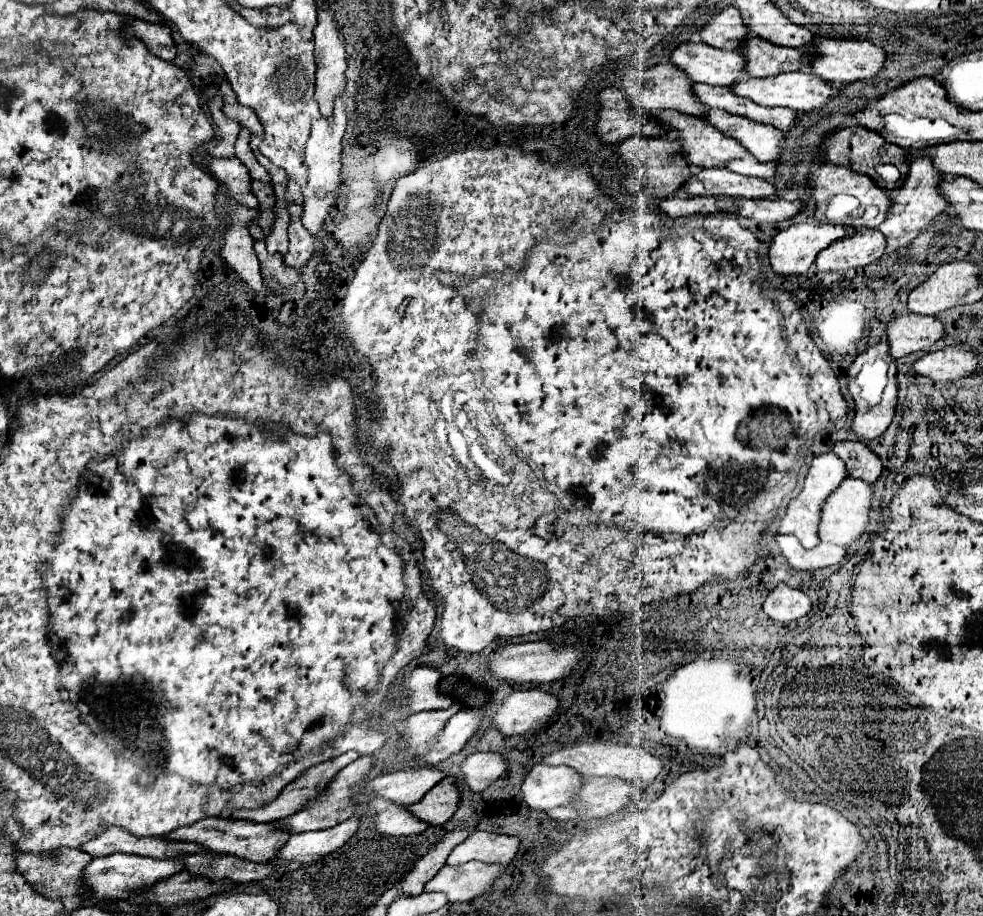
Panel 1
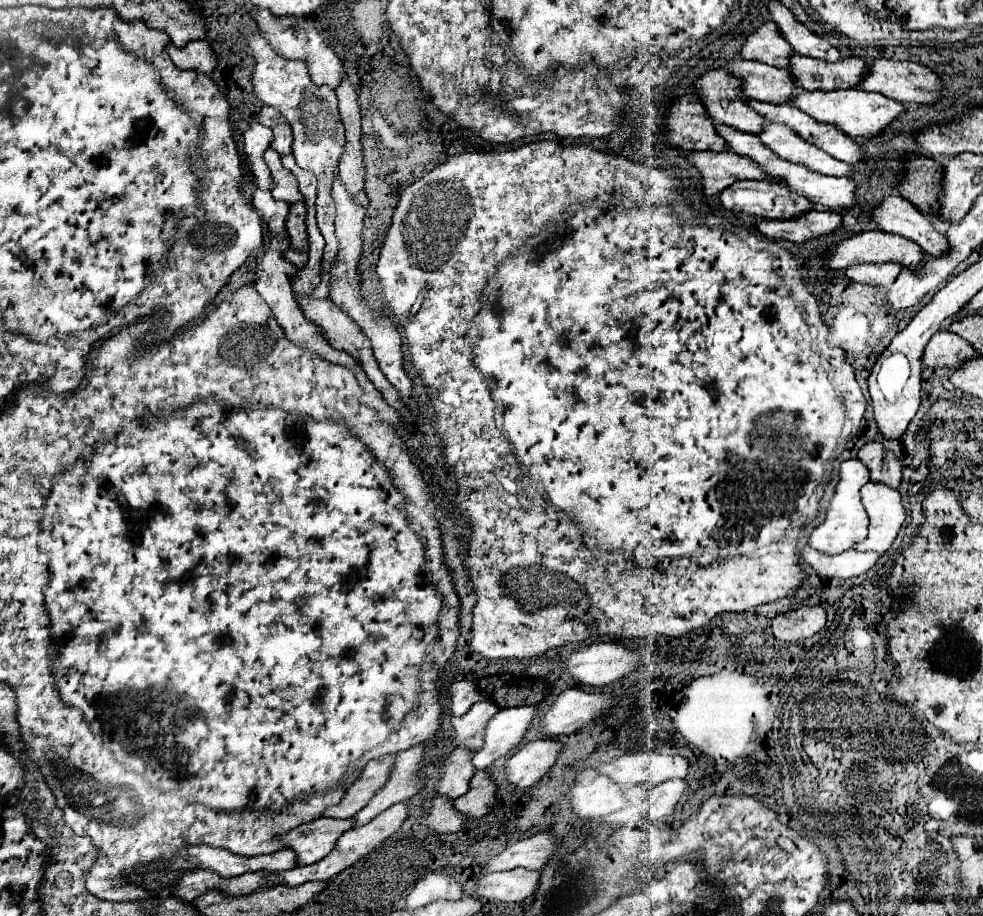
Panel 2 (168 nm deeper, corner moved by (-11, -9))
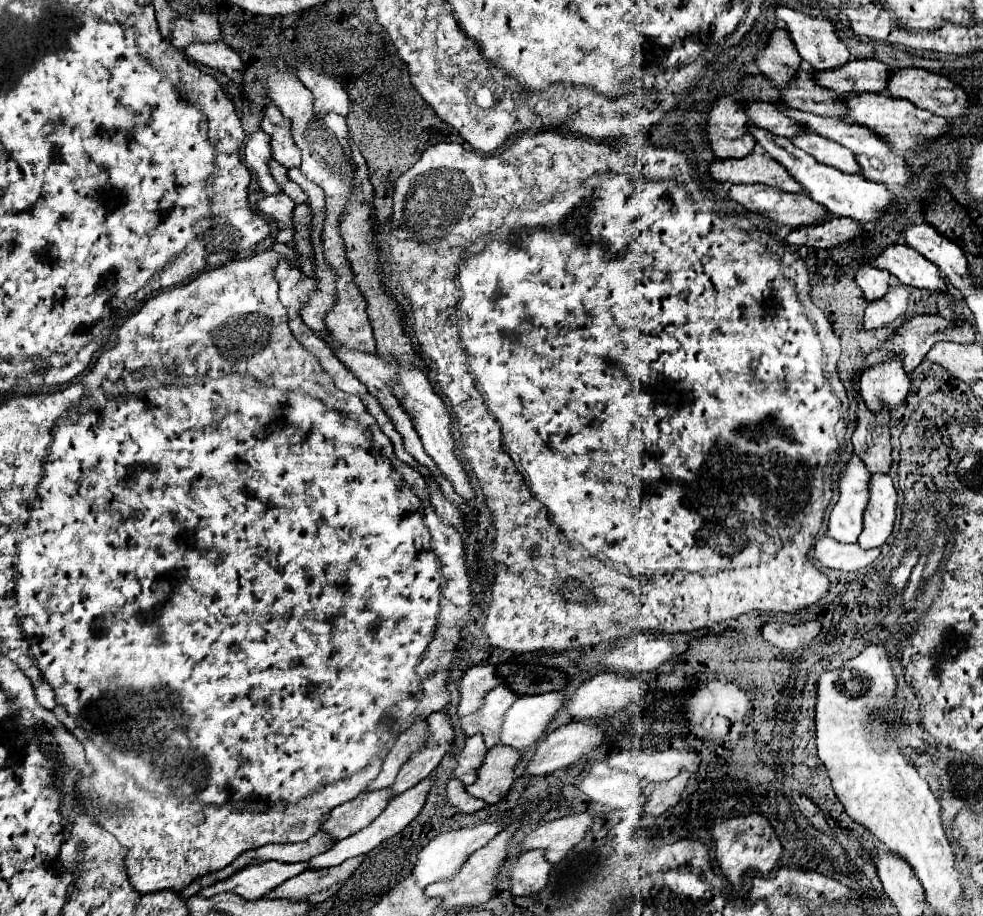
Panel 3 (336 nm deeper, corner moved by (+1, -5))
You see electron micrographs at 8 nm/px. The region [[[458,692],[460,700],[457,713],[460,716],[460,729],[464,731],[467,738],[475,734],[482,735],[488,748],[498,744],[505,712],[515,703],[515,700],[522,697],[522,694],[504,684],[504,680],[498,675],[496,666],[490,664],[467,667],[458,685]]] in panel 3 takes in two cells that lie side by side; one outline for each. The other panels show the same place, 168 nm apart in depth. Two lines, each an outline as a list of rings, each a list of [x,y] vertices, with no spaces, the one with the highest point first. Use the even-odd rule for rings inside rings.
[[[477,664],[477,666],[467,667],[458,685],[460,694],[458,716],[464,717],[479,711],[484,704],[484,696],[487,696],[487,692],[502,684],[504,680],[498,675],[494,665]]]
[[[507,684],[499,685],[484,696],[484,704],[472,715],[460,717],[460,729],[467,738],[475,734],[483,736],[486,747],[498,744],[505,712],[522,697]]]

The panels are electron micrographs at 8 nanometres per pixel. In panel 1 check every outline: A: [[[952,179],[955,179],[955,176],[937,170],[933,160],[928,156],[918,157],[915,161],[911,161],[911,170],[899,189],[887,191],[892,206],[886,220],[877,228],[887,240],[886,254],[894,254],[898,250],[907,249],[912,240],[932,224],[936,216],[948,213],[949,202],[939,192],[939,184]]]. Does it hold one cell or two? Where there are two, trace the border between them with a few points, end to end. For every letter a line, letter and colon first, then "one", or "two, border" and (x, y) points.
A: one

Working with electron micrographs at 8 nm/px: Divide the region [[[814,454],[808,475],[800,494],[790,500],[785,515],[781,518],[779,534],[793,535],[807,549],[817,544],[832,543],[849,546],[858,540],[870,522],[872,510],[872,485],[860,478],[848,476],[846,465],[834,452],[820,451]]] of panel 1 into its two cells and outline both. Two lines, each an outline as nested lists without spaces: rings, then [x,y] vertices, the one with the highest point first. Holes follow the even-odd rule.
[[[820,451],[814,454],[812,464],[809,467],[808,475],[805,477],[800,494],[797,498],[790,500],[787,506],[785,515],[781,518],[780,527],[778,528],[779,534],[793,535],[798,538],[802,546],[807,549],[815,548],[817,544],[821,544],[819,537],[819,525],[821,518],[821,510],[824,503],[827,503],[829,495],[832,495],[846,478],[849,478],[846,465],[841,458],[838,458],[834,452]]]
[[[849,477],[832,495],[829,495],[827,503],[824,503],[821,510],[818,532],[821,543],[832,543],[847,547],[864,534],[866,525],[871,518],[872,494],[874,494],[872,488],[871,484],[860,478]]]

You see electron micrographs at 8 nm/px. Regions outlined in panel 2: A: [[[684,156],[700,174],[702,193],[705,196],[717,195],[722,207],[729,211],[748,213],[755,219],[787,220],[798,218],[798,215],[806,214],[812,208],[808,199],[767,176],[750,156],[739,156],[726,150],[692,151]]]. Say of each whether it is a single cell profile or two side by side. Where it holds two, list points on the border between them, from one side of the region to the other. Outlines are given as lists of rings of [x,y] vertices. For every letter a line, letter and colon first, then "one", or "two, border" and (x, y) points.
A: two, border (774, 181), (767, 179), (741, 179), (733, 182), (717, 195)

